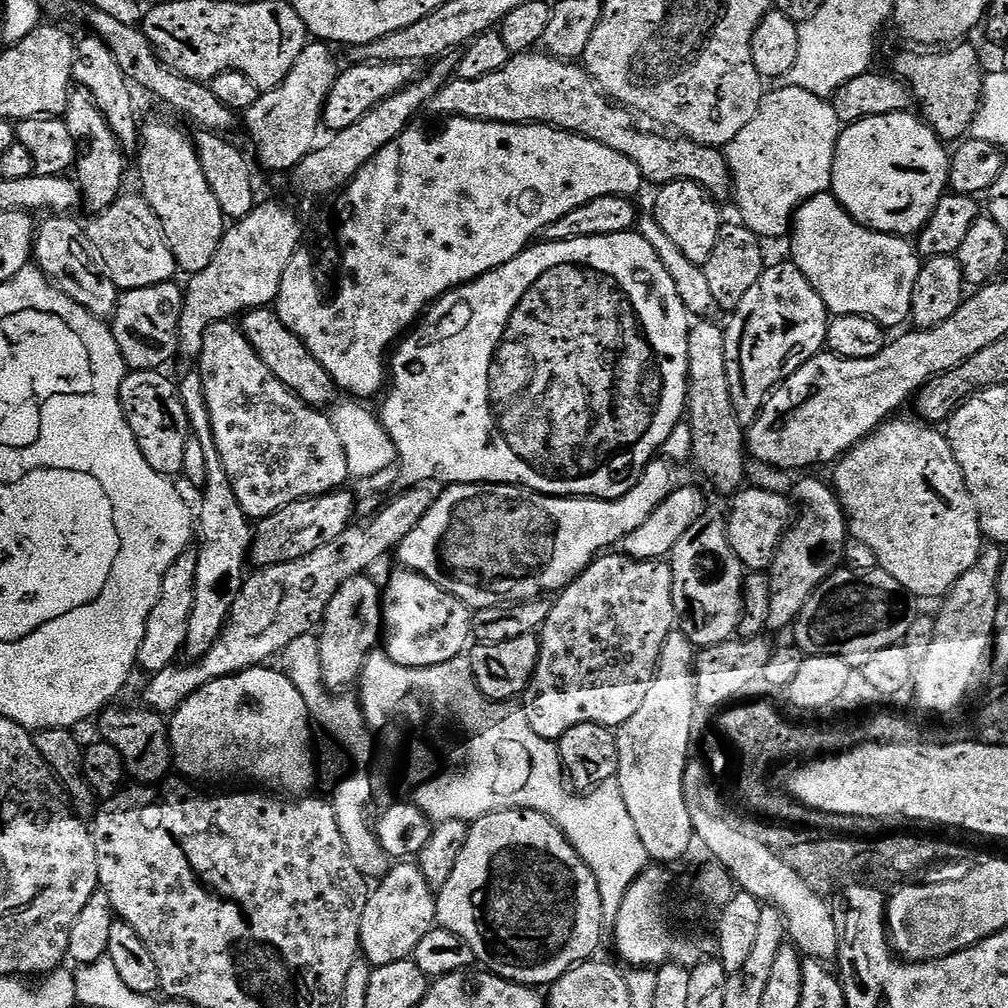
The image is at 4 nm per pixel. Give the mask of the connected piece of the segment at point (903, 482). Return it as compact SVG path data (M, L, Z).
M894 418L885 421L866 439L861 440L856 447L845 453L835 465L834 482L832 482L840 509L844 513L846 530L849 537L859 545L866 545L872 552L875 563L879 566L906 592L920 600L945 599L966 573L971 571L980 560L984 552L983 532L980 528L980 515L977 507L969 496L965 480L962 478L961 468L953 456L953 450L949 446L947 437L937 429L923 426L914 422Z

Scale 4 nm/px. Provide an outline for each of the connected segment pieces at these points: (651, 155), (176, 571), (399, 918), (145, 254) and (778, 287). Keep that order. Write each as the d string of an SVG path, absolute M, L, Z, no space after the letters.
M548 54L536 55L513 55L502 70L480 80L453 79L453 84L449 88L447 85L435 97L434 105L440 112L456 112L452 114L459 114L466 120L537 124L584 136L632 160L647 183L649 180L659 186L680 186L687 182L699 186L713 201L729 199L730 177L723 151L674 138L662 140L631 128L620 117L621 109L606 99L583 67L557 60Z
M189 550L178 558L176 564L166 570L162 578L162 586L158 598L154 602L154 610L150 610L150 618L144 622L144 630L138 640L136 662L139 671L157 674L173 667L176 659L181 659L186 630L190 626L190 610L194 606L194 578L196 577L196 553Z
M422 878L415 879L408 880L405 884L396 884L393 888L382 889L369 898L368 905L363 905L360 913L360 952L373 969L388 970L384 968L402 963L407 956L409 959L419 945L425 943L427 936L424 935L436 924L436 904L430 890Z
M120 202L112 204L88 226L88 238L92 246L90 256L97 273L103 281L116 286L120 292L169 283L176 272L173 256L167 247L158 248L155 233L152 234L142 219L122 205Z
M791 262L765 271L751 304L752 313L745 318L740 333L729 335L724 342L730 398L741 426L755 423L769 396L803 364L825 351L830 323L822 298Z

